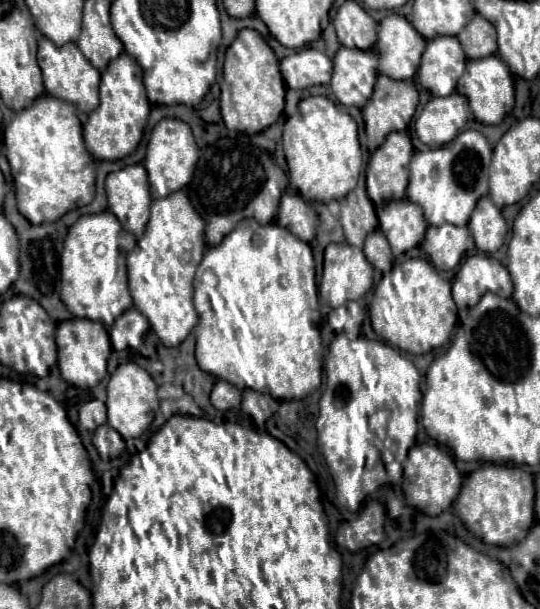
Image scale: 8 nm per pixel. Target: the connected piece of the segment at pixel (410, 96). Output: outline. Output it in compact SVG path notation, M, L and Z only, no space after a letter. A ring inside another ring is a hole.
M380 75L374 87L372 99L364 107L364 123L366 123L366 135L368 135L368 149L374 151L384 143L386 135L390 131L404 131L414 117L418 107L418 91L412 81L394 81L386 75Z

